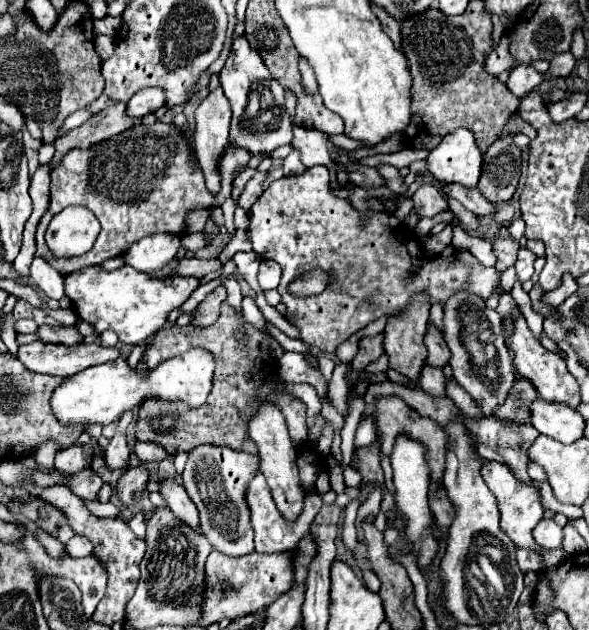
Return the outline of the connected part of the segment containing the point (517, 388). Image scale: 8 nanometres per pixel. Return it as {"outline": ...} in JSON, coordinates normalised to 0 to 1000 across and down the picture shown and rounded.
{"outline":[[[876,594],[873,616],[866,619],[866,629],[859,629],[859,641],[839,654],[846,667],[862,667],[876,673],[900,673],[900,635],[913,635],[913,619],[900,603]]]}

